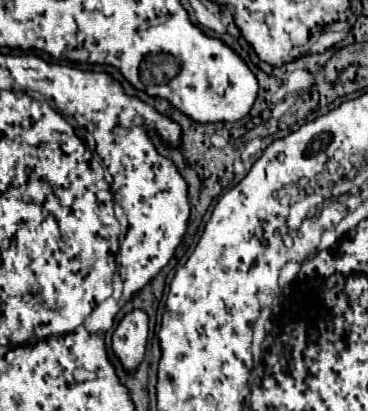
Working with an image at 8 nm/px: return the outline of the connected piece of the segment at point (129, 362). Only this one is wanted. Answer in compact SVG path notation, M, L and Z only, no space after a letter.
M144 310L126 314L112 334L112 350L128 374L134 374L144 358L148 342L148 316Z

